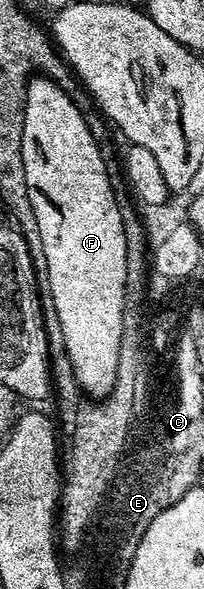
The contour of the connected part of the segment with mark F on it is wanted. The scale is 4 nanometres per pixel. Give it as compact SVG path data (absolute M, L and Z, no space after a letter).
M45 74L38 75L38 80L33 80L24 89L25 117L22 120L23 134L21 135L21 149L23 150L23 174L27 174L27 198L31 198L31 210L35 210L35 222L39 222L39 238L43 246L43 254L47 262L47 274L49 275L48 296L53 300L51 309L55 314L55 322L63 330L63 342L67 350L67 358L73 367L73 377L78 389L82 384L89 387L89 392L103 393L105 389L112 391L116 382L116 368L119 366L119 354L121 335L124 332L125 321L125 289L129 279L129 264L127 262L127 238L123 230L123 218L119 218L119 209L115 202L115 194L108 182L107 170L104 169L100 151L97 149L97 141L92 137L85 121L85 113L77 104L60 88L56 79L50 79Z

